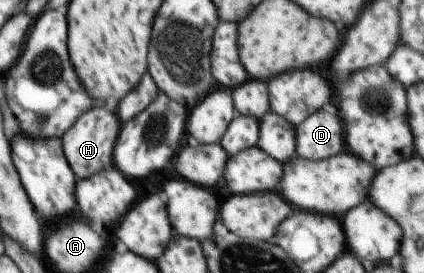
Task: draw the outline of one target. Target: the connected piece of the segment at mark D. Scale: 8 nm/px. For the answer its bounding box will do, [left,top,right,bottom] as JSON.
[296,107,347,160]

